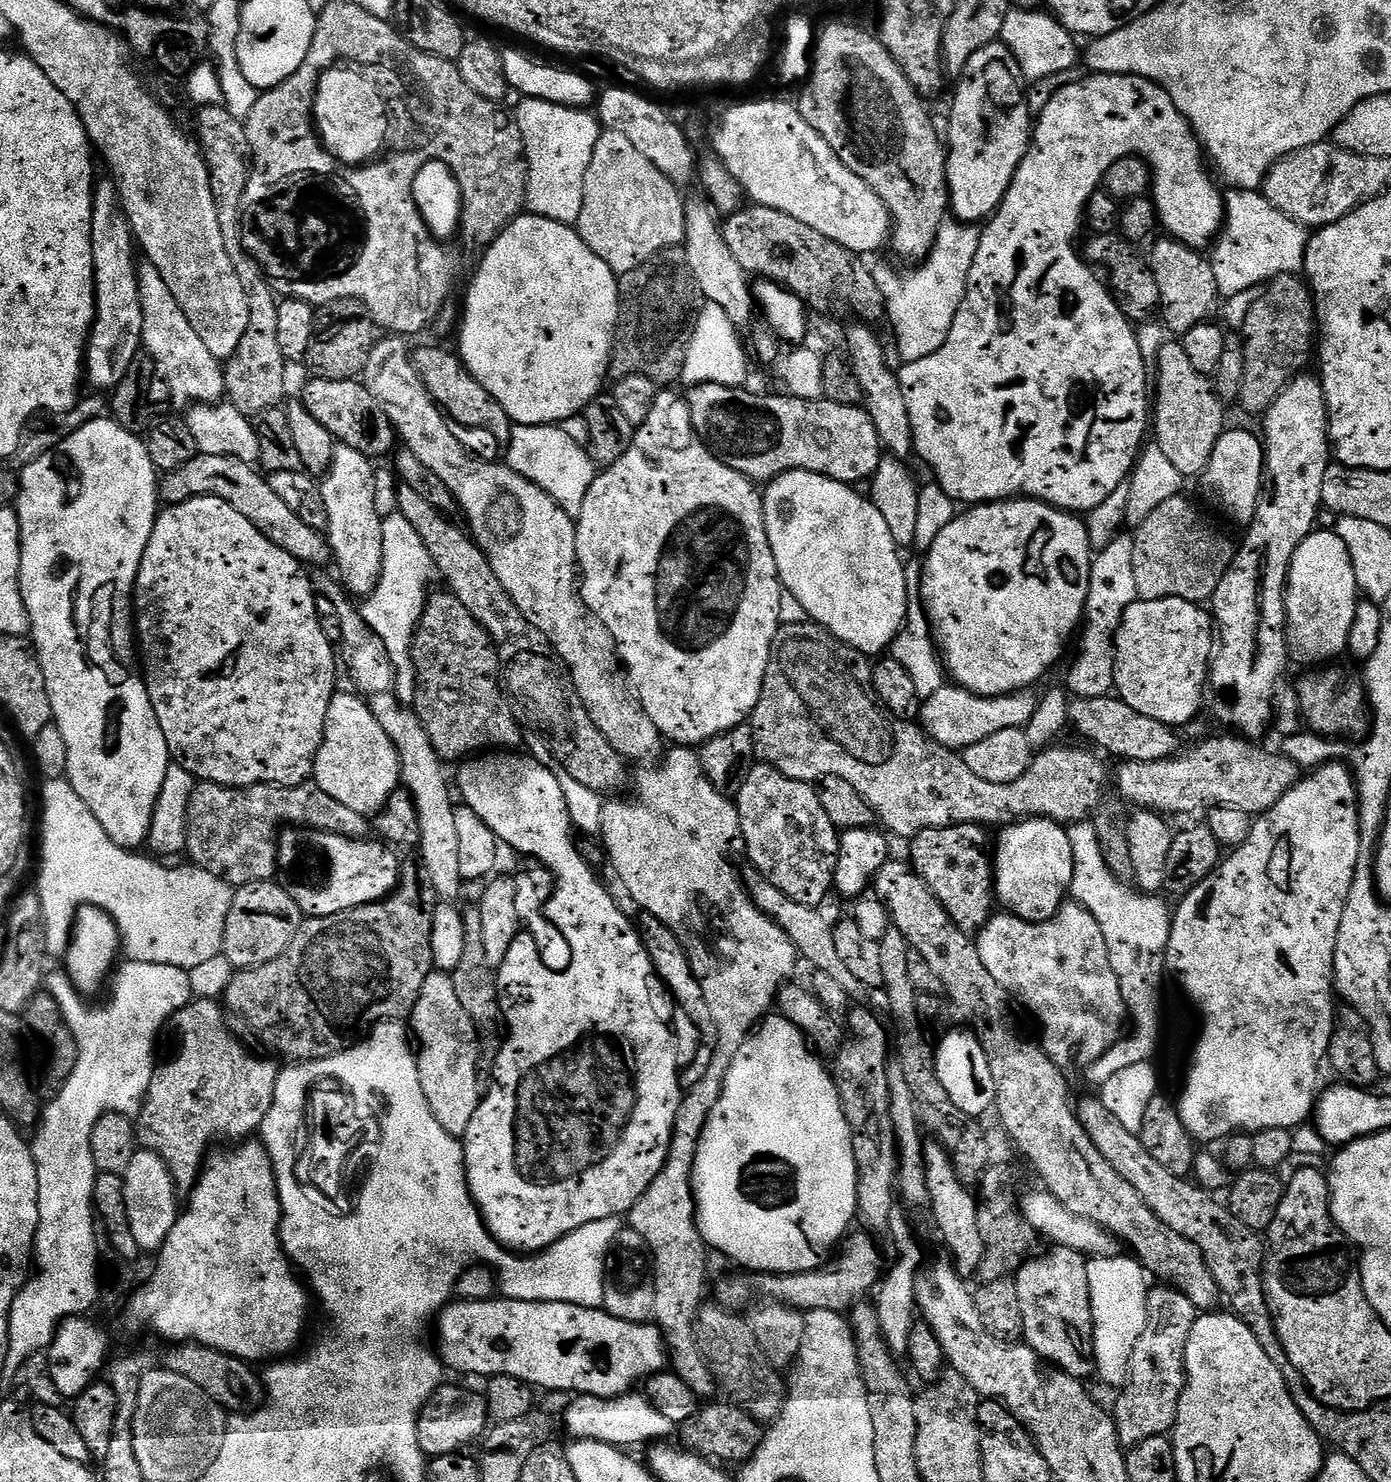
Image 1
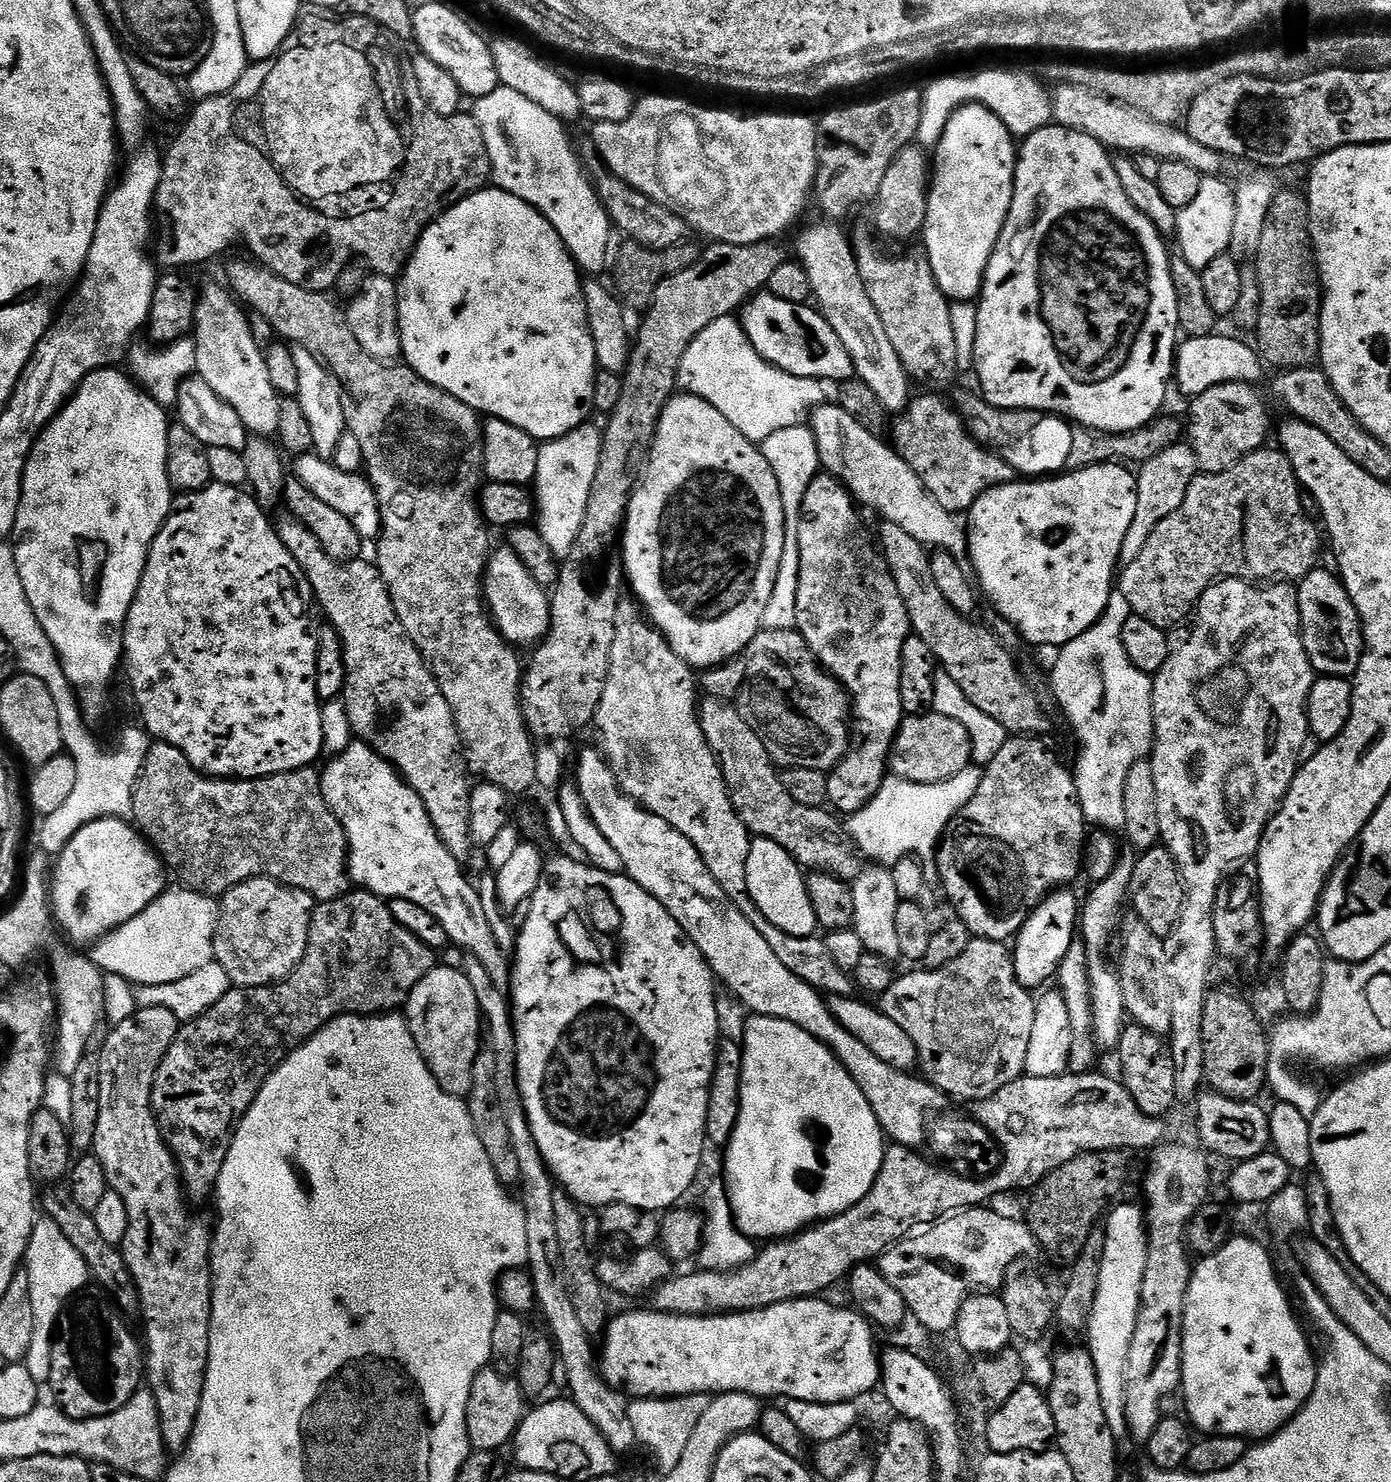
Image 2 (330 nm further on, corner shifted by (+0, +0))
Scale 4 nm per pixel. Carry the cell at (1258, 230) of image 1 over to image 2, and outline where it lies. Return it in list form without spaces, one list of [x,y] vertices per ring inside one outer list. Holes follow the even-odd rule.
[[[1205,178],[1198,198],[1176,214],[1176,236],[1180,238],[1178,252],[1191,268],[1202,270],[1210,266],[1214,258],[1225,255],[1231,249],[1235,214],[1236,193],[1233,185],[1228,185],[1224,178]]]

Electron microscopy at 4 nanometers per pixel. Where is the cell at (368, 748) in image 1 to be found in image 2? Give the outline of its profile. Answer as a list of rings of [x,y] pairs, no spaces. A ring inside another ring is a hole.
[[[353,742],[349,744],[344,751],[331,757],[327,762],[329,764],[326,765],[325,768],[322,768],[320,793],[324,795],[326,802],[330,806],[330,810],[339,818],[340,825],[344,827],[344,833],[348,839],[348,874],[351,883],[355,885],[357,889],[365,892],[373,892],[376,896],[387,898],[389,901],[405,900],[406,902],[415,902],[418,906],[422,906],[422,910],[426,910],[430,913],[442,926],[442,930],[446,930],[449,941],[451,941],[455,947],[464,949],[465,953],[467,953],[471,959],[473,956],[473,958],[477,960],[475,963],[479,965],[480,968],[486,969],[487,973],[490,974],[490,979],[494,981],[494,986],[498,986],[500,992],[507,993],[512,982],[513,961],[510,959],[509,953],[504,952],[502,946],[498,946],[498,942],[490,930],[490,922],[486,922],[486,910],[482,910],[482,902],[480,901],[480,893],[477,885],[473,883],[473,881],[471,884],[471,882],[464,877],[464,872],[460,869],[463,868],[461,861],[455,860],[450,854],[450,850],[446,850],[446,846],[438,838],[438,834],[426,814],[426,806],[422,806],[422,798],[418,798],[418,794],[401,778],[400,773],[397,772],[391,764],[387,764],[369,744]]]

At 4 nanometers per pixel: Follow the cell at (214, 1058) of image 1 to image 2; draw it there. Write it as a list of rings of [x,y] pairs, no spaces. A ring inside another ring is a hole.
[[[137,1007],[136,1013],[133,1016],[126,1018],[122,1023],[115,1025],[111,1029],[112,1033],[104,1040],[104,1049],[100,1048],[98,1052],[101,1062],[101,1110],[98,1111],[98,1128],[94,1147],[94,1154],[102,1162],[102,1166],[106,1170],[109,1189],[122,1194],[122,1198],[126,1202],[126,1218],[130,1218],[130,1226],[126,1226],[126,1238],[122,1245],[122,1251],[128,1272],[131,1274],[132,1282],[136,1286],[139,1311],[141,1313],[144,1311],[144,1332],[148,1335],[148,1344],[146,1340],[146,1384],[152,1393],[154,1402],[158,1406],[158,1418],[162,1426],[164,1446],[172,1454],[183,1452],[188,1447],[190,1438],[194,1434],[198,1410],[202,1406],[202,1394],[204,1393],[206,1374],[208,1373],[210,1330],[212,1329],[212,1236],[208,1234],[206,1236],[199,1236],[196,1232],[188,1232],[189,1205],[186,1203],[184,1186],[180,1182],[180,1169],[176,1167],[176,1160],[172,1157],[172,1151],[166,1146],[164,1136],[160,1133],[156,1116],[152,1112],[152,1087],[154,1086],[154,1078],[158,1074],[158,1066],[166,1058],[166,1050],[170,1050],[174,1038],[180,1033],[180,1026],[181,1021],[177,1020],[174,1014],[170,1014],[170,1010],[166,1010],[165,1008]]]

